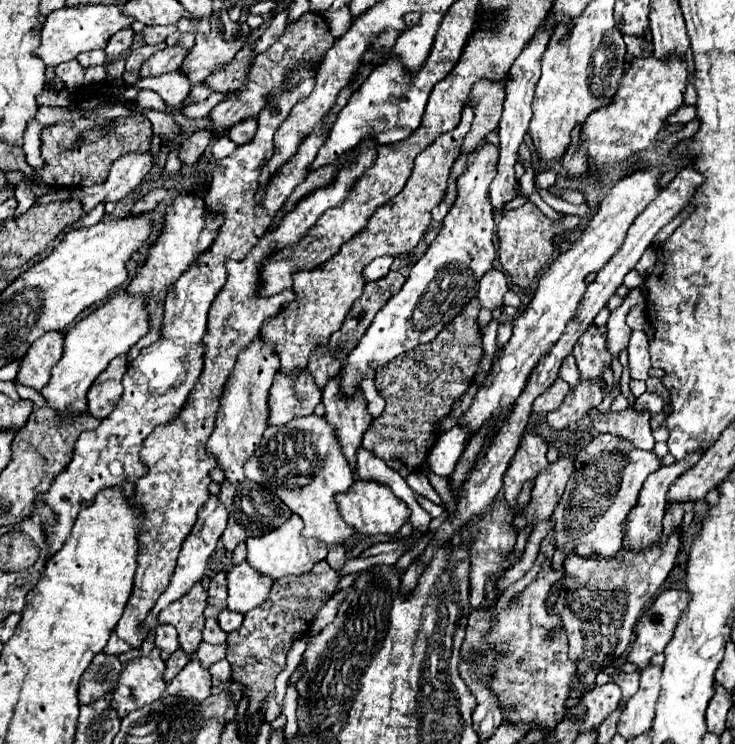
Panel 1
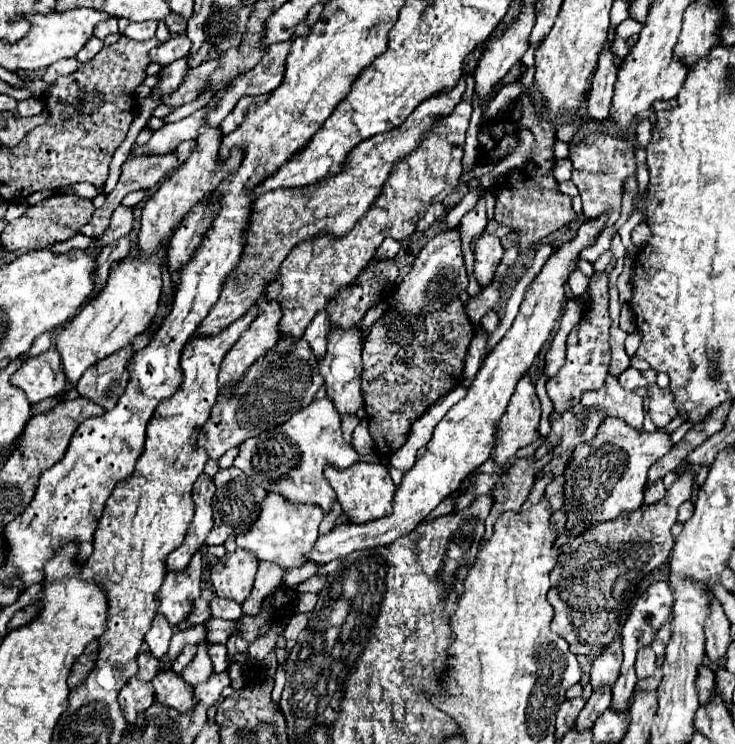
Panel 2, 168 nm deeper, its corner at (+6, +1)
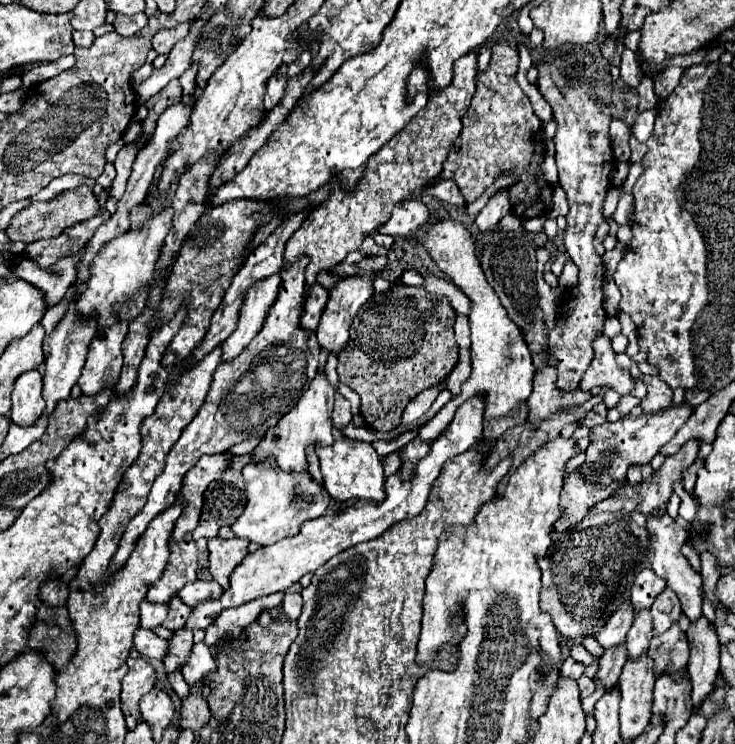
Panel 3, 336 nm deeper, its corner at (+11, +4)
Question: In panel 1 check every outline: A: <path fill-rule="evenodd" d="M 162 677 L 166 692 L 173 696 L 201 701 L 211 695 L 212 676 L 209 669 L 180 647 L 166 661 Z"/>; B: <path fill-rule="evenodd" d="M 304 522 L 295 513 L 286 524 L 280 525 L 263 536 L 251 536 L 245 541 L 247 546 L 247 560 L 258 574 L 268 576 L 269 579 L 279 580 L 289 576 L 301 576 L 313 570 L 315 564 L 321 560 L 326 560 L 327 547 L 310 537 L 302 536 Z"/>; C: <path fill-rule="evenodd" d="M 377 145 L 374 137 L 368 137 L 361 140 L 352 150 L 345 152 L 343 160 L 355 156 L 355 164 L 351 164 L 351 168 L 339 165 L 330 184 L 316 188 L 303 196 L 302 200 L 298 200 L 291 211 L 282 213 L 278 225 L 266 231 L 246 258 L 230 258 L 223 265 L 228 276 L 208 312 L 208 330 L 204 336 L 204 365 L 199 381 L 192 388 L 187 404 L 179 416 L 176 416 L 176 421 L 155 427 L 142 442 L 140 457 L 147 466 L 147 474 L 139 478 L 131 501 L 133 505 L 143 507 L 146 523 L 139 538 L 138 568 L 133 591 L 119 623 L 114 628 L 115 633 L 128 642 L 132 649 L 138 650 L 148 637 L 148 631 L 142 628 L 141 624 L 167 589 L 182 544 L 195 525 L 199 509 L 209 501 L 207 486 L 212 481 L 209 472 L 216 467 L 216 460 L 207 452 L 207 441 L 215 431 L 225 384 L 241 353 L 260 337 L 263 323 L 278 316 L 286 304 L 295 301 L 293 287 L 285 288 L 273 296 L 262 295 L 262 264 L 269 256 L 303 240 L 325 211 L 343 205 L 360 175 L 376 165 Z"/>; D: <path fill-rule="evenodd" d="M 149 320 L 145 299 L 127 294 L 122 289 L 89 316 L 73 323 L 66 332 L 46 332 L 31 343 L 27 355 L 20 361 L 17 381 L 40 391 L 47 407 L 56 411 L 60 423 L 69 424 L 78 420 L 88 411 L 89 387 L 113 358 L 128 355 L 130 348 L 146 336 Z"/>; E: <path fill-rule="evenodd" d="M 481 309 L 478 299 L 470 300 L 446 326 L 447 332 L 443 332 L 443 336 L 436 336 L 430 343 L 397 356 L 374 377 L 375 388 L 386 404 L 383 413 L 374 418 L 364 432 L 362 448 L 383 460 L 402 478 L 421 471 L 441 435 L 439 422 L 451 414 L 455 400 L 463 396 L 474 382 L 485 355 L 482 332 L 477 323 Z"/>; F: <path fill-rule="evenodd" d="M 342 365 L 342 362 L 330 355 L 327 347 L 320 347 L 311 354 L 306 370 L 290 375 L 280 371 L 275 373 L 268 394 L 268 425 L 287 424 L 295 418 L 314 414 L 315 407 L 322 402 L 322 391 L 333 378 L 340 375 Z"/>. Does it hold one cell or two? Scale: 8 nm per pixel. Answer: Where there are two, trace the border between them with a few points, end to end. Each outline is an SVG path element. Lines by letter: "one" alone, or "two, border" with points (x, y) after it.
A: two, border (192, 657), (174, 678), (166, 683)
B: one
C: one
D: two, border (65, 332), (63, 334), (61, 357), (52, 367), (47, 383), (39, 390)
E: one
F: two, border (306, 369), (314, 384), (321, 391)

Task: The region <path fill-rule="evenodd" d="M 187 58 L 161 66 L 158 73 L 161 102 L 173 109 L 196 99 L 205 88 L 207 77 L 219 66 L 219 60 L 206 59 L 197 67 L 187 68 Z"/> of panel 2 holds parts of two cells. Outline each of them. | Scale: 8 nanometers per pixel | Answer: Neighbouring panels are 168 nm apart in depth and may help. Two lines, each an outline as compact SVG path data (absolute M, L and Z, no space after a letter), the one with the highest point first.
M187 58L177 60L167 66L161 66L159 74L158 94L160 98L170 95L181 85L188 71Z
M206 59L197 67L188 68L181 85L178 85L177 89L170 95L164 96L161 102L173 109L181 107L184 103L190 103L205 88L207 77L217 69L217 66L219 66L219 60Z

